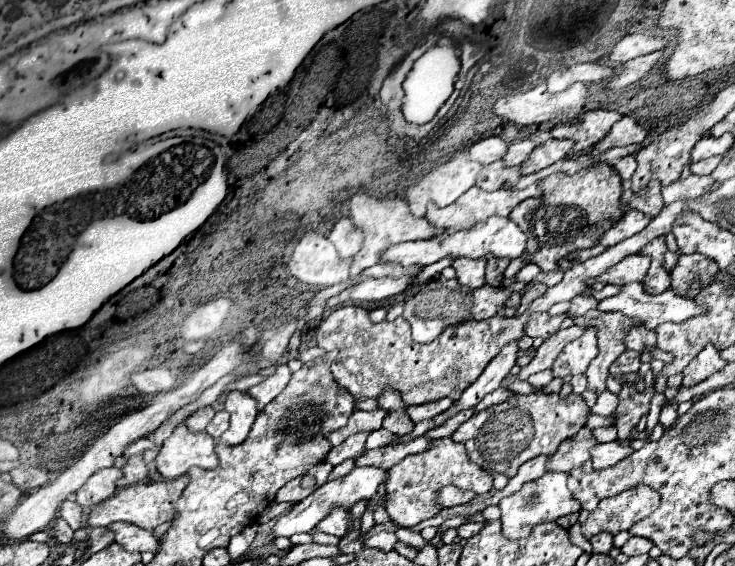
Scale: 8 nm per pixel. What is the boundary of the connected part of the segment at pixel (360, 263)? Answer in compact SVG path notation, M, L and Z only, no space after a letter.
M355 194L349 202L349 208L351 208L353 224L365 236L363 248L353 258L353 268L351 268L353 278L357 278L355 274L359 274L363 268L377 264L381 252L385 252L385 248L393 244L401 244L407 240L431 240L439 236L439 228L433 228L425 218L415 218L409 206L405 204L405 200L375 200L375 198L369 198L367 194Z

